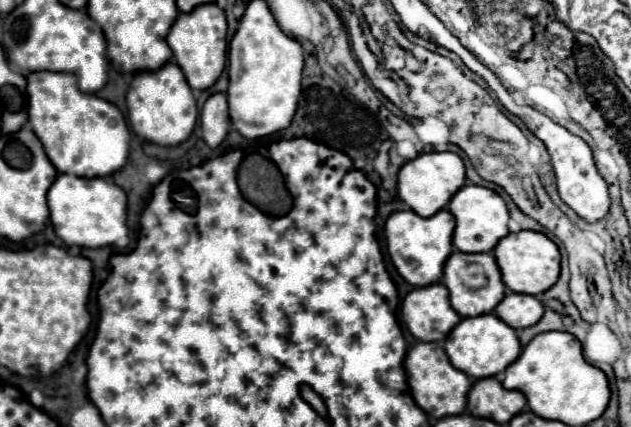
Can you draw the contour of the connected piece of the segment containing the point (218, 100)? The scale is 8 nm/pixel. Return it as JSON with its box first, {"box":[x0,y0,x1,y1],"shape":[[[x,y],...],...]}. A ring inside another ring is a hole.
{"box":[200,93,230,147],"shape":[[[214,93],[206,99],[202,113],[200,113],[200,125],[202,125],[202,137],[206,145],[218,147],[230,127],[226,93]]]}

